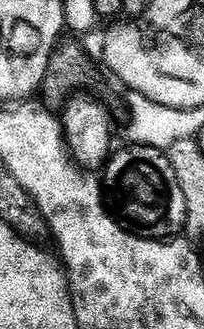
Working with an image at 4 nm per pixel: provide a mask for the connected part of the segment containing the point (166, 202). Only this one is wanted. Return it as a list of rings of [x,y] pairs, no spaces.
[[[153,144],[130,145],[119,153],[117,150],[104,166],[104,189],[114,216],[130,232],[151,239],[174,239],[188,225],[184,191],[180,191],[180,179],[172,171],[170,157],[150,145]]]

